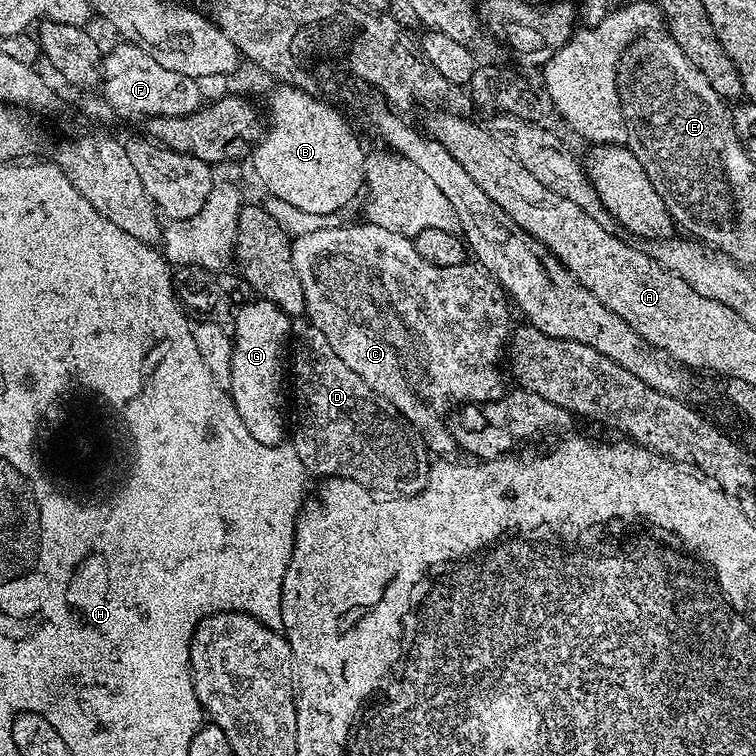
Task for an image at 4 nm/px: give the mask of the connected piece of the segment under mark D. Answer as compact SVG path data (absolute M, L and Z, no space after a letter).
M304 322L304 325L299 328L300 325L295 329L290 340L290 396L291 399L292 396L296 399L296 429L293 432L291 429L290 443L292 449L298 454L298 458L304 463L305 468L313 477L341 476L342 478L350 478L354 482L363 484L369 490L375 490L377 493L379 493L378 491L392 492L388 494L399 494L401 497L407 498L416 492L420 492L428 481L428 469L430 467L430 459L428 460L430 449L425 444L424 437L416 431L416 427L390 401L382 398L370 386L366 386L366 382L362 382L362 378L358 378L358 374L354 374L354 370L350 370L350 366L346 366L346 362L342 362L342 358L338 358L338 354L334 354L334 346L330 346L330 342L326 342L326 334L322 334L322 330L318 330L310 322Z

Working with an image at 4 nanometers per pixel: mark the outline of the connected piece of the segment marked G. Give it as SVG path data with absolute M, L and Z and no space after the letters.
M259 298L253 301L253 304L251 302L241 304L234 313L232 328L230 324L232 337L230 395L238 410L238 418L242 418L246 430L250 430L250 434L258 438L260 444L279 444L286 436L286 428L284 432L286 341L293 331L294 324L274 302Z

